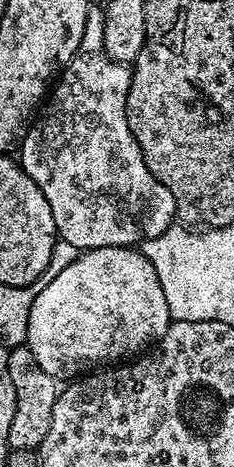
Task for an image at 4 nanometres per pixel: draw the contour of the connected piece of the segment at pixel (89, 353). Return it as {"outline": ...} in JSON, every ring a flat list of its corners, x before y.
{"outline":[[127,245,98,247,83,250,34,299,30,307,26,347,38,359,38,367,46,375,57,379,76,379,97,367,108,367,125,359,135,358,156,344,166,330,172,316,162,295,162,283,139,248]]}

